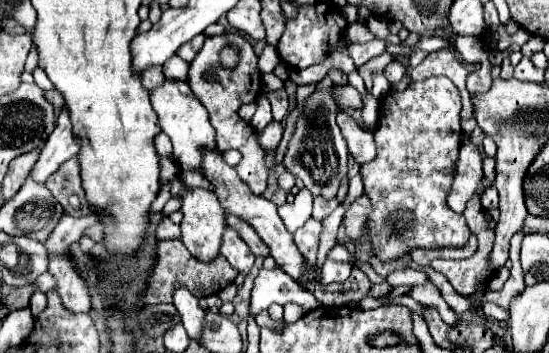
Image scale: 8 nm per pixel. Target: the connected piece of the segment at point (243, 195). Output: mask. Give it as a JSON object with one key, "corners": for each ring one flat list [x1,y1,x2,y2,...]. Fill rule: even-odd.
{"corners":[[205,152,205,154,203,154,203,164,205,164,205,178,215,186,215,194,217,194,221,206,223,206,227,212,231,212,231,214,243,218,247,224,251,224,251,226,255,228,255,232,259,234,259,238,267,244,269,256,275,260,275,264,277,264,283,272,287,272,289,276,293,276,293,280,297,280,299,284,303,284,305,290,311,290,313,284,319,284,321,278,319,278,319,268,317,268,317,266,313,266,313,272,311,272,309,276,305,276,307,270,309,270,309,264,307,264,307,260,301,256,297,244,293,244,293,236,287,232,283,220,279,218,277,206,275,206,271,200,253,194,253,192,249,190,249,186,239,180,235,168,229,166,229,164,225,164,225,160,223,160,221,154,217,154,217,152]]}

